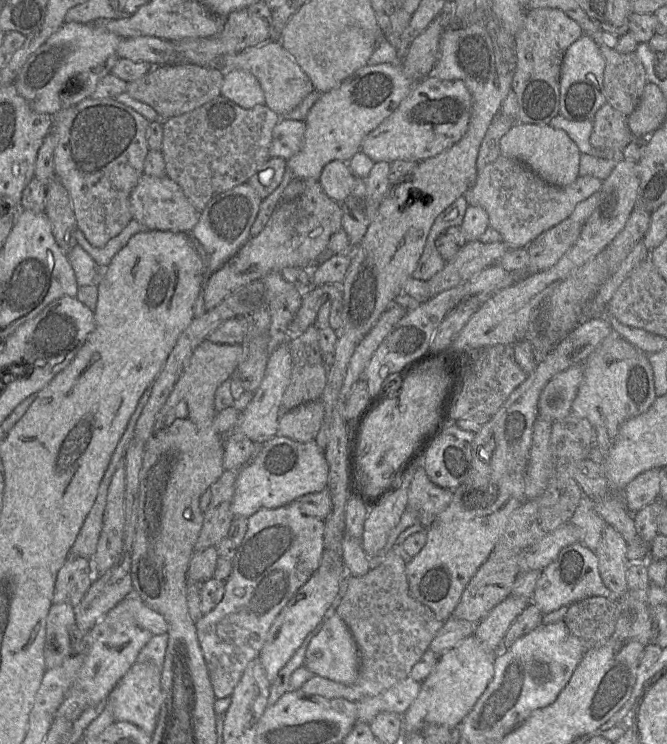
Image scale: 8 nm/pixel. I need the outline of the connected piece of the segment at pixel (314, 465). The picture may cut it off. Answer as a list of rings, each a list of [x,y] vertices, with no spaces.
[[[276,435],[265,442],[260,453],[239,470],[231,511],[235,517],[248,518],[261,508],[287,505],[305,494],[327,488],[328,474],[325,452],[315,440],[297,442]]]

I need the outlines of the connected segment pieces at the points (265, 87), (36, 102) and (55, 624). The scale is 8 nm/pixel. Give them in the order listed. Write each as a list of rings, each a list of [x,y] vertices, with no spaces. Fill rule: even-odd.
[[[270,39],[220,60],[221,72],[225,73],[234,69],[247,70],[258,79],[265,96],[264,104],[278,115],[293,110],[314,90],[309,77],[277,39]]]
[[[65,22],[24,63],[14,85],[17,92],[37,113],[54,115],[91,97],[99,81],[108,73],[118,59],[117,47],[121,37],[91,23]]]
[[[53,603],[46,621],[46,670],[62,665],[72,655],[70,630],[76,625],[74,607],[68,603]]]

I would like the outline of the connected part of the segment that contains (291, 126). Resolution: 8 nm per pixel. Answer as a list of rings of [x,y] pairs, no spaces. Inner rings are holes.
[[[281,119],[272,131],[269,149],[270,157],[288,160],[296,155],[304,145],[306,124],[304,121]]]

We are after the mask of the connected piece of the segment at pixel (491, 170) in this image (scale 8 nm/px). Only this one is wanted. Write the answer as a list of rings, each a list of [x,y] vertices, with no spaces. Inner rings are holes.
[[[499,155],[498,158],[478,172],[476,182],[464,193],[468,205],[480,206],[489,217],[489,225],[498,231],[509,249],[526,248],[541,233],[568,218],[576,205],[600,190],[602,180],[594,176],[578,176],[567,186],[554,186],[531,171],[520,161]]]

